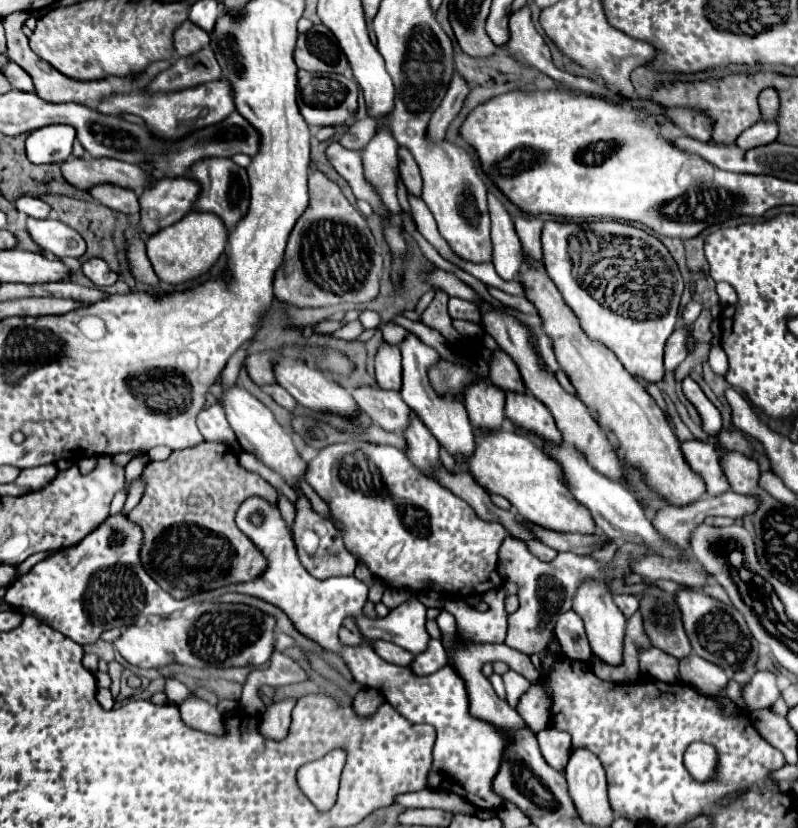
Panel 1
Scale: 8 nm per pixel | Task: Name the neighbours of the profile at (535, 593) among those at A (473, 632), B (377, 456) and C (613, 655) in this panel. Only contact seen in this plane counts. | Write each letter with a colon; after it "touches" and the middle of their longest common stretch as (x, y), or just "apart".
A: touches (507, 628)
B: touches (497, 559)
C: touches (585, 581)

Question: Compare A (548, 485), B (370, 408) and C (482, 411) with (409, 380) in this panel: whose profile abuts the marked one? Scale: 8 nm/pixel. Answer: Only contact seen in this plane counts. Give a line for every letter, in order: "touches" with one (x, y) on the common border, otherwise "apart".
A: touches (474, 446)
B: touches (405, 402)
C: touches (468, 415)

